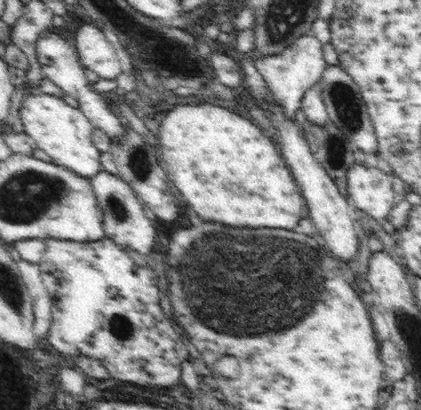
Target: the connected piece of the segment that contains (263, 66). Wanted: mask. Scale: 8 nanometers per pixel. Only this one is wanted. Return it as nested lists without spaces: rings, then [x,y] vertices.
[[[307,34],[296,38],[281,54],[252,58],[252,64],[263,76],[272,100],[282,108],[288,118],[294,118],[303,95],[319,82],[323,71],[329,66],[323,57],[322,45],[320,40]]]

